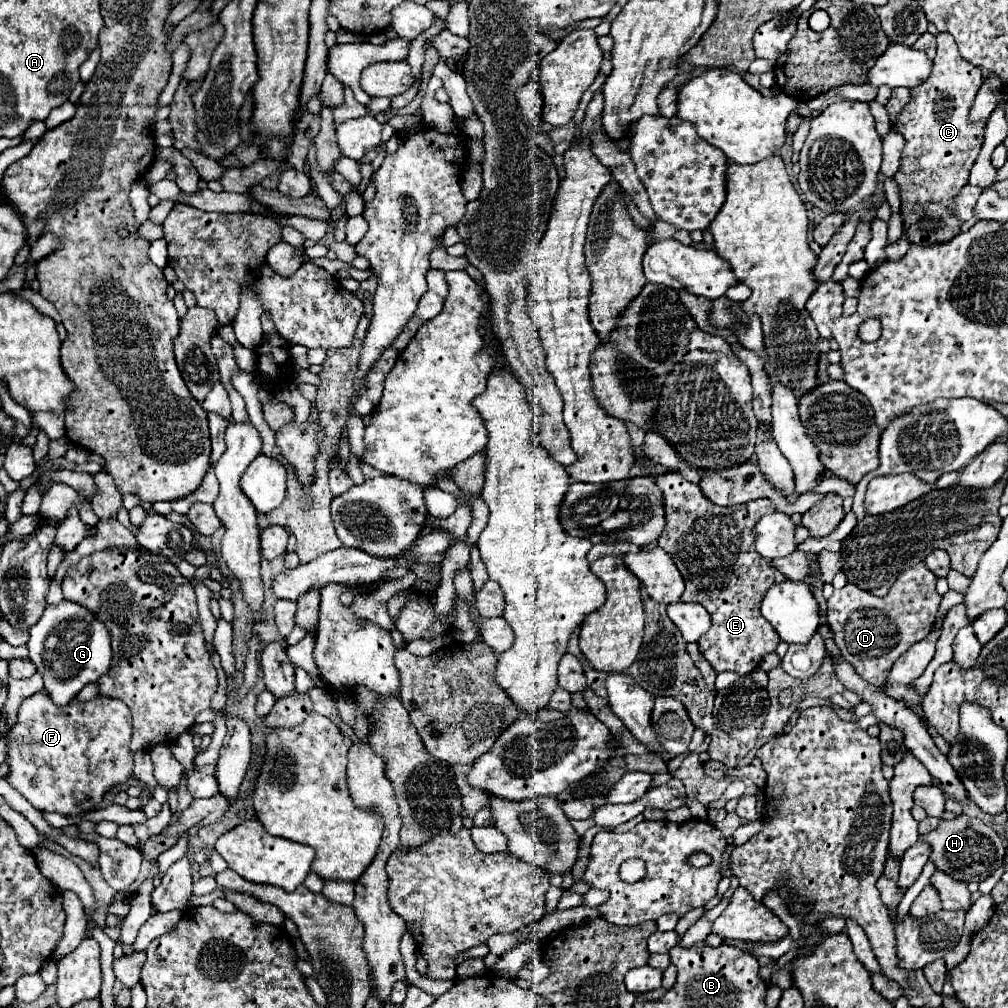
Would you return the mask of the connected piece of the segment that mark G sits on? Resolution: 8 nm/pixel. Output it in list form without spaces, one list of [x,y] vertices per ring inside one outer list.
[[[63,600],[59,606],[45,608],[41,620],[29,630],[29,658],[45,680],[45,690],[57,706],[73,700],[81,688],[95,682],[111,666],[111,640],[107,628],[83,606]]]

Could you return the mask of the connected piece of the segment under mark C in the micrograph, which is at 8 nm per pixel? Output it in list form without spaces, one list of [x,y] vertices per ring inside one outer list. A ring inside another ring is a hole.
[[[939,32],[933,72],[925,84],[911,88],[911,100],[895,124],[895,130],[907,140],[895,180],[901,190],[905,236],[913,244],[941,244],[959,234],[961,222],[951,216],[947,204],[967,184],[969,168],[973,166],[983,142],[985,122],[971,124],[967,120],[969,108],[981,84],[981,70],[961,58],[949,32]]]

